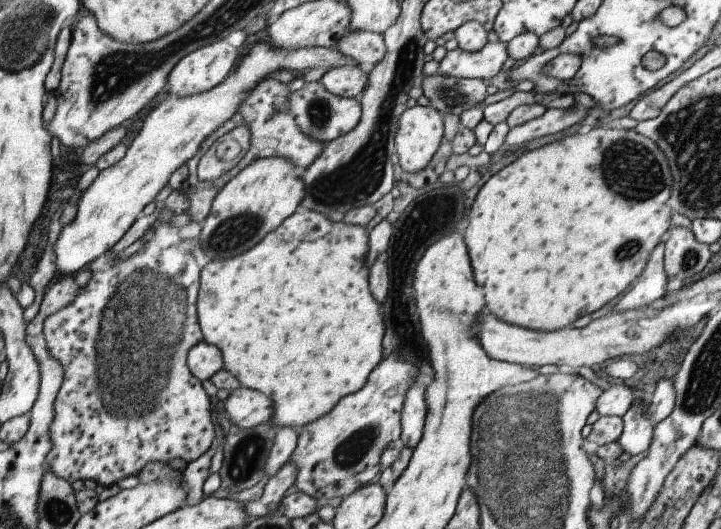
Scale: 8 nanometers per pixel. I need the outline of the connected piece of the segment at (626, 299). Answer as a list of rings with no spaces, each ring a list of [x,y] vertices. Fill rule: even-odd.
[[[661,242],[649,254],[649,258],[631,288],[621,296],[612,308],[612,312],[625,312],[645,308],[647,304],[657,303],[667,292],[667,276],[663,270],[664,245]]]

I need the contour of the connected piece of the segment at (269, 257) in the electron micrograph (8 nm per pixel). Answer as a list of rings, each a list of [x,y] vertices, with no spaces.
[[[299,209],[283,220],[275,230],[264,236],[253,248],[247,249],[247,252],[227,260],[208,260],[200,269],[196,316],[202,340],[219,349],[222,354],[222,369],[237,378],[241,387],[257,390],[273,402],[273,416],[269,421],[273,422],[277,429],[289,426],[299,430],[303,425],[325,416],[339,399],[357,392],[365,384],[367,376],[382,358],[384,324],[379,302],[375,302],[375,298],[369,292],[368,267],[365,264],[369,250],[367,237],[363,226],[343,221],[332,222],[319,212]]]

